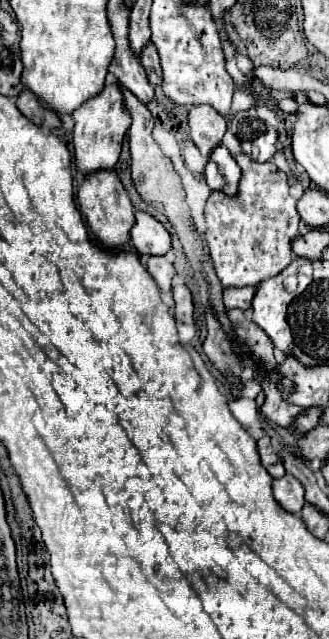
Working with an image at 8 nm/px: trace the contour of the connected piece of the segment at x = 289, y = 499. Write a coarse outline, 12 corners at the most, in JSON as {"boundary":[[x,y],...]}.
{"boundary":[[286,473],[274,479],[274,499],[290,513],[304,507],[304,489]]}

